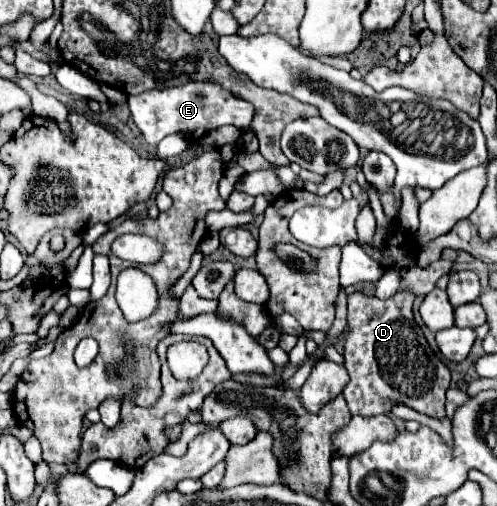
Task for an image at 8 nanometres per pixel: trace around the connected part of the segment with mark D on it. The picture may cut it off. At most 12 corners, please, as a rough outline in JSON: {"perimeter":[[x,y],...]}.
{"perimeter":[[412,292],[348,298],[352,414],[446,416],[452,376]]}

